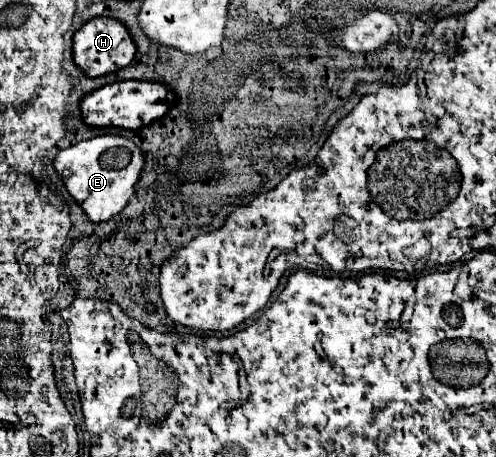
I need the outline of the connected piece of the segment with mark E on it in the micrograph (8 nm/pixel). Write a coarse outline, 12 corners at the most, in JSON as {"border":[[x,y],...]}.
{"border":[[98,135],[62,149],[54,167],[94,223],[128,205],[144,151]]}

